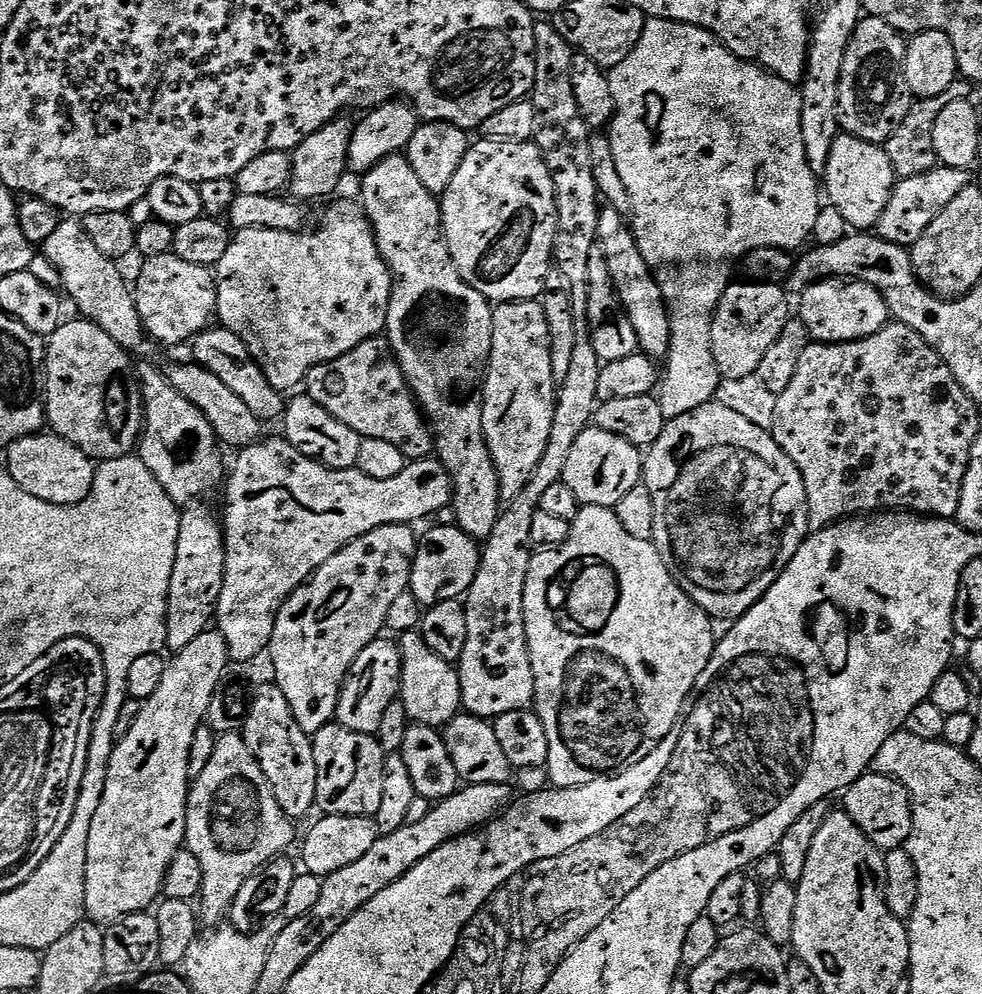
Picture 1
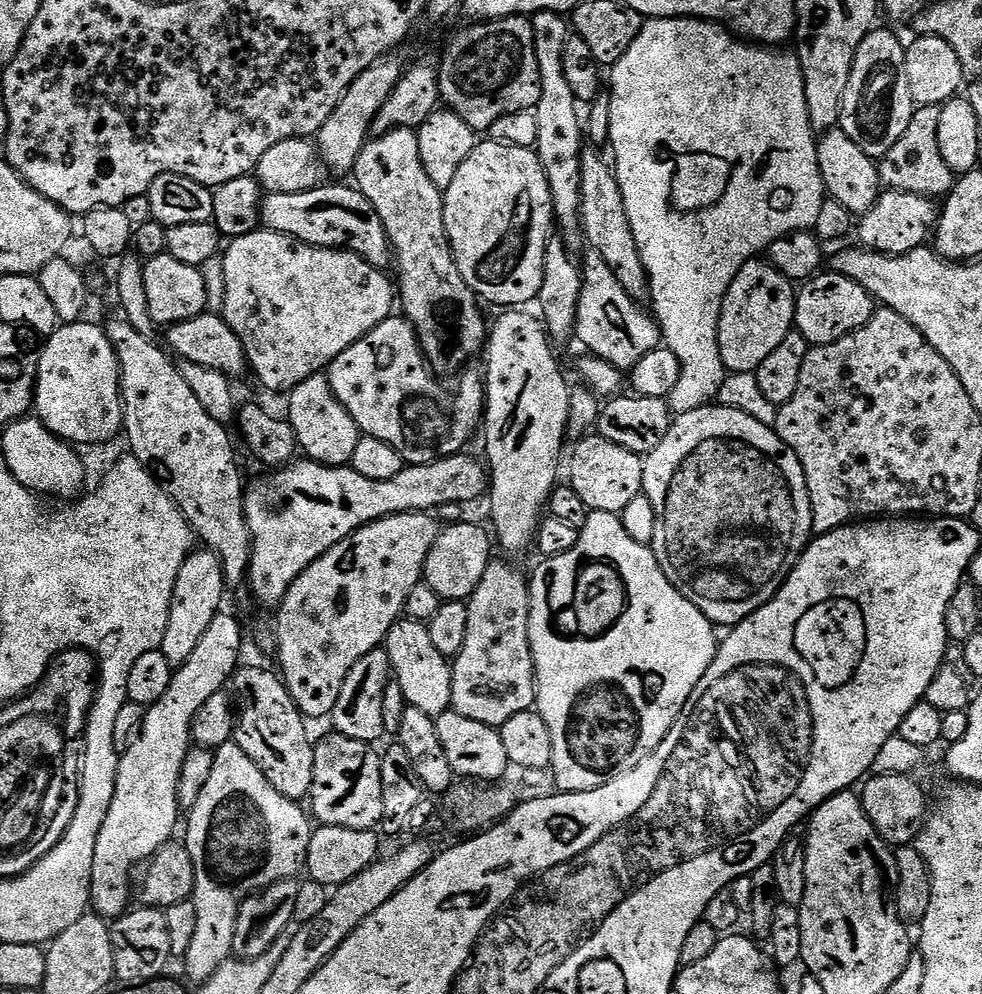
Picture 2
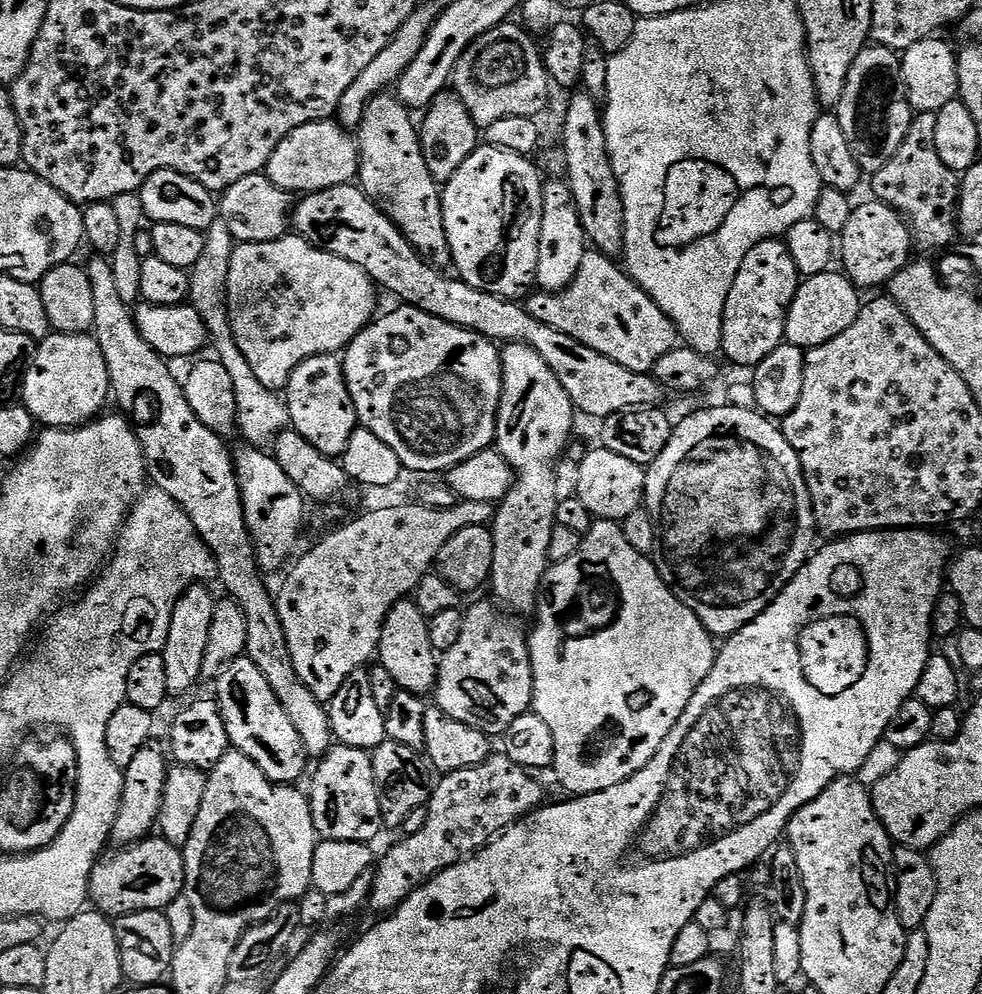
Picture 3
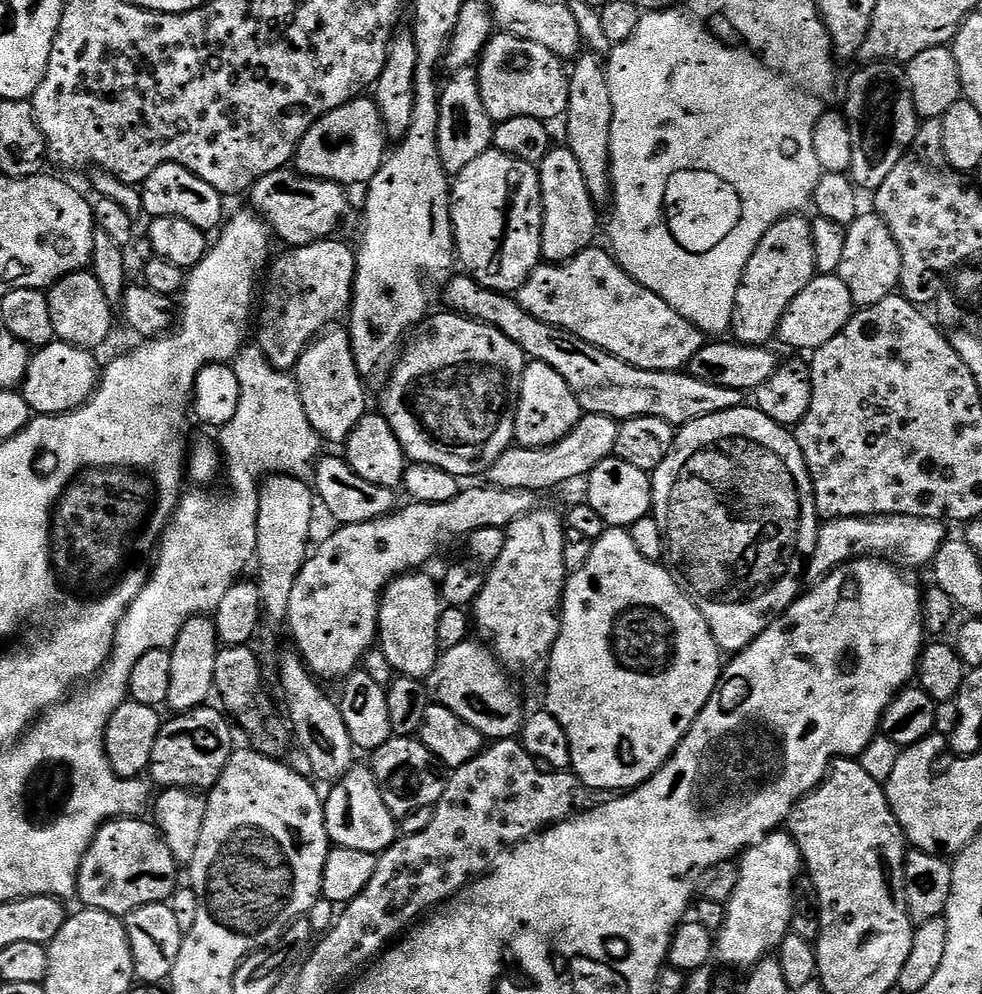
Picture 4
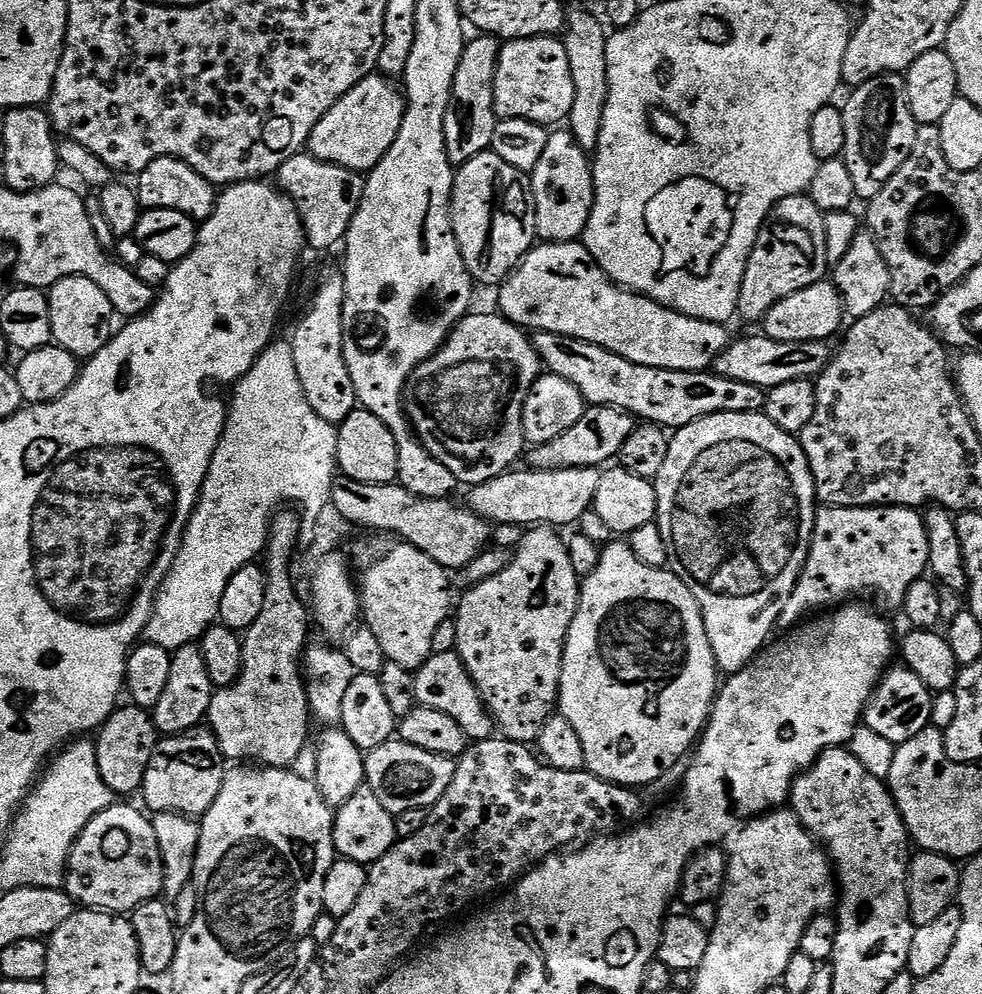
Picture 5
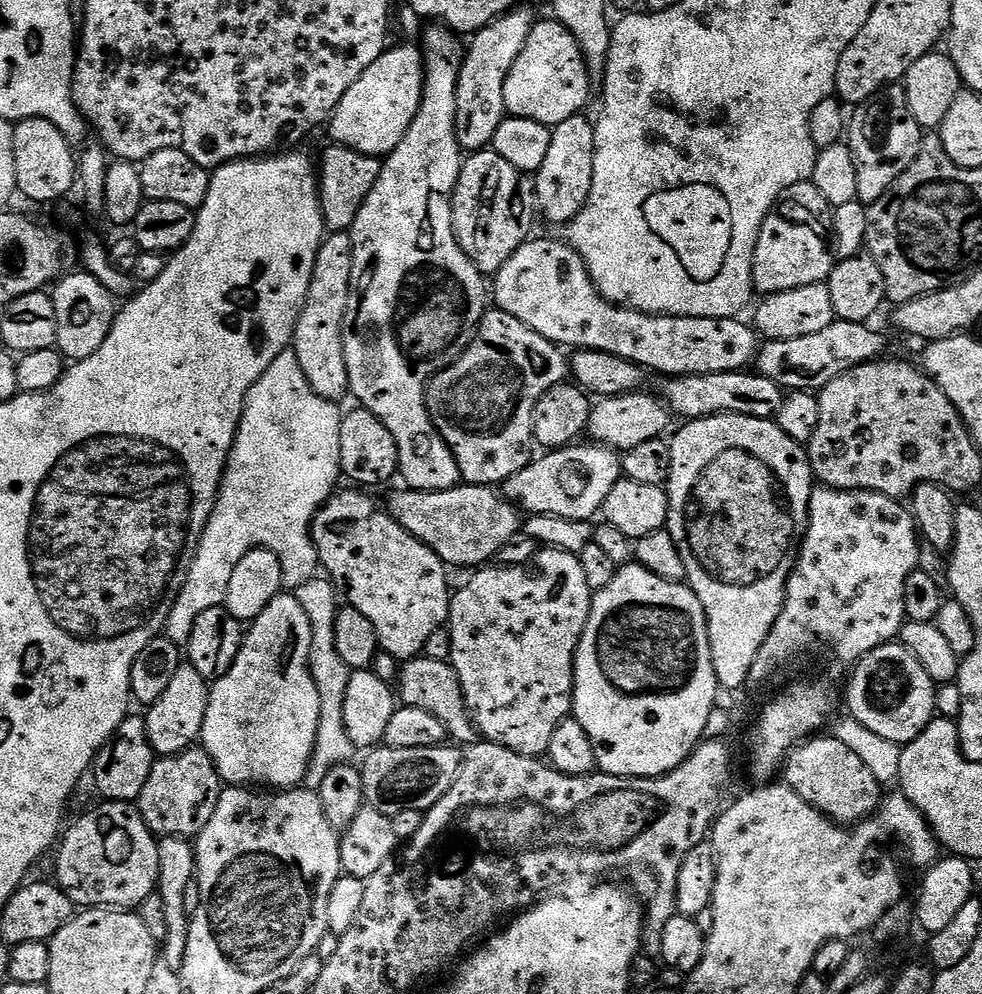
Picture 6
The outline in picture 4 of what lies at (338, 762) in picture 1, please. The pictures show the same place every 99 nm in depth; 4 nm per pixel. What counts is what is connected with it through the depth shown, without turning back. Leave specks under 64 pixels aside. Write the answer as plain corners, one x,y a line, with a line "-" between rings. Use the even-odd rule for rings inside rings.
353,766
323,797
324,821
328,839
337,848
349,848
379,854
391,848
398,839
398,820
382,802
382,790
374,778
371,767

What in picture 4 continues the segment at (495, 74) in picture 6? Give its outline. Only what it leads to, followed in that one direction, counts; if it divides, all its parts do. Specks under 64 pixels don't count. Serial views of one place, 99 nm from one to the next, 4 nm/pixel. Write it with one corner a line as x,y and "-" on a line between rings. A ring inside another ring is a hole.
472,66
457,68
451,75
448,85
446,83
443,85
440,94
438,150
445,172
455,174
470,166
474,158
492,148
494,121
490,118
490,114
486,114
480,84
476,81
476,68

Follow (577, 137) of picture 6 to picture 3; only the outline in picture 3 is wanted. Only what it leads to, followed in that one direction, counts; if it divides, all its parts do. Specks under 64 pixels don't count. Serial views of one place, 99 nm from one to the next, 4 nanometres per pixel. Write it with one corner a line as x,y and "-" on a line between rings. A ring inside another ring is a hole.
567,179
544,180
542,198
542,234
538,238
538,266
535,287
542,292
564,292
574,282
582,266
582,258
590,250
588,237
578,214

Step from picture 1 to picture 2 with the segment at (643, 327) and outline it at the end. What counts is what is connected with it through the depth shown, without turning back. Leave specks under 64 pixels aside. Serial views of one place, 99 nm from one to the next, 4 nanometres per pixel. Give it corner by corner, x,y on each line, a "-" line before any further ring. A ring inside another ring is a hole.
585,150
582,154
582,222
584,239
591,251
602,254
602,262
610,266
618,278
622,290
637,302
649,299
648,275
642,266
642,254
638,254
638,242
634,242
634,230
630,230
630,218
626,218
626,202
616,181
613,165
599,156
599,151

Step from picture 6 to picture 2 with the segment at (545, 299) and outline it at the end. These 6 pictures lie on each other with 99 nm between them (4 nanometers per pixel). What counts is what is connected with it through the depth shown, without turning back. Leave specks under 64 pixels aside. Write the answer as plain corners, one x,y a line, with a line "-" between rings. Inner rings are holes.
589,251
584,258
584,285
578,302
575,339
580,339
588,347
587,351
599,360
610,362
621,370
631,370
635,364
642,362
642,358
646,358
646,354
661,347
659,323
647,311
644,313
640,309
643,307
632,300
626,290
622,290
622,285
611,272
610,266
602,262
602,254

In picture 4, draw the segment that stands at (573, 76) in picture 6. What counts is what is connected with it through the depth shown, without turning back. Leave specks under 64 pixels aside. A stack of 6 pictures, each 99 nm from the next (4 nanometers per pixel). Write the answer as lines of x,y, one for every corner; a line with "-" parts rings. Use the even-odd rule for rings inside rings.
497,31
478,57
476,81
480,84
486,114
490,114
494,122
523,116
553,122
568,111
565,61
550,54
546,46
524,39
523,35
511,36
509,32

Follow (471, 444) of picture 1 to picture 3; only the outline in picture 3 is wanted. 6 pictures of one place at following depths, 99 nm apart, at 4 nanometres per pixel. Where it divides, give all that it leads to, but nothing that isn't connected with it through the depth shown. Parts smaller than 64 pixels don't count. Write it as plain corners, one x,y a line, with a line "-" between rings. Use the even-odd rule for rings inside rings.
388,90
379,92
366,106
364,120
358,129
358,184
382,205
417,252
432,252
431,259
437,265
444,266
444,263
449,263
450,257
446,226
442,222
442,188
430,174
430,166
426,166
418,124
412,121
412,116
413,113
400,101
399,95

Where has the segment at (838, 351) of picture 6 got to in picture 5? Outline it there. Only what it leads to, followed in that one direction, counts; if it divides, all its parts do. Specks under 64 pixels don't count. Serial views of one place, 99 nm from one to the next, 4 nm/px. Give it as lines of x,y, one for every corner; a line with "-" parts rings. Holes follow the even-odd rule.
757,334
757,336
744,336
741,340
733,339
728,349
717,358
714,371
722,378
730,378
734,382
750,382
750,386
767,390
774,386
782,386
782,382
812,380
822,375
832,360
833,353
833,345
826,340
791,344

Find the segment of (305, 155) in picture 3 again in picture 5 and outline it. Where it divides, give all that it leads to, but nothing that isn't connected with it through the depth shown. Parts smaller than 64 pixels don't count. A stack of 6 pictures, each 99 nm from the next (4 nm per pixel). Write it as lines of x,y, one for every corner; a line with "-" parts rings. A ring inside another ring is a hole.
373,74
358,82
358,86
354,86
341,100
334,102
334,106
330,106
328,113
321,118
318,126
314,126
310,134
306,148
311,156
361,174
367,174
376,168
378,162
382,162
382,158
390,150
390,146
394,146
398,138
398,130
404,121
406,97
397,85
395,88
392,84
395,83
389,77

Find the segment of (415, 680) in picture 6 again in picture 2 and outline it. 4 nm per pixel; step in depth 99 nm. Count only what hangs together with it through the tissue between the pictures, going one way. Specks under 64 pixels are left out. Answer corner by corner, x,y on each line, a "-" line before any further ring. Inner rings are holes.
500,558
493,559
486,566
482,582
472,592
468,605
468,625
466,626
466,646
454,658
452,664
452,708
474,722
488,724
491,728
510,722
514,714
529,711
536,702
536,671
530,650
530,580
523,576
512,564

